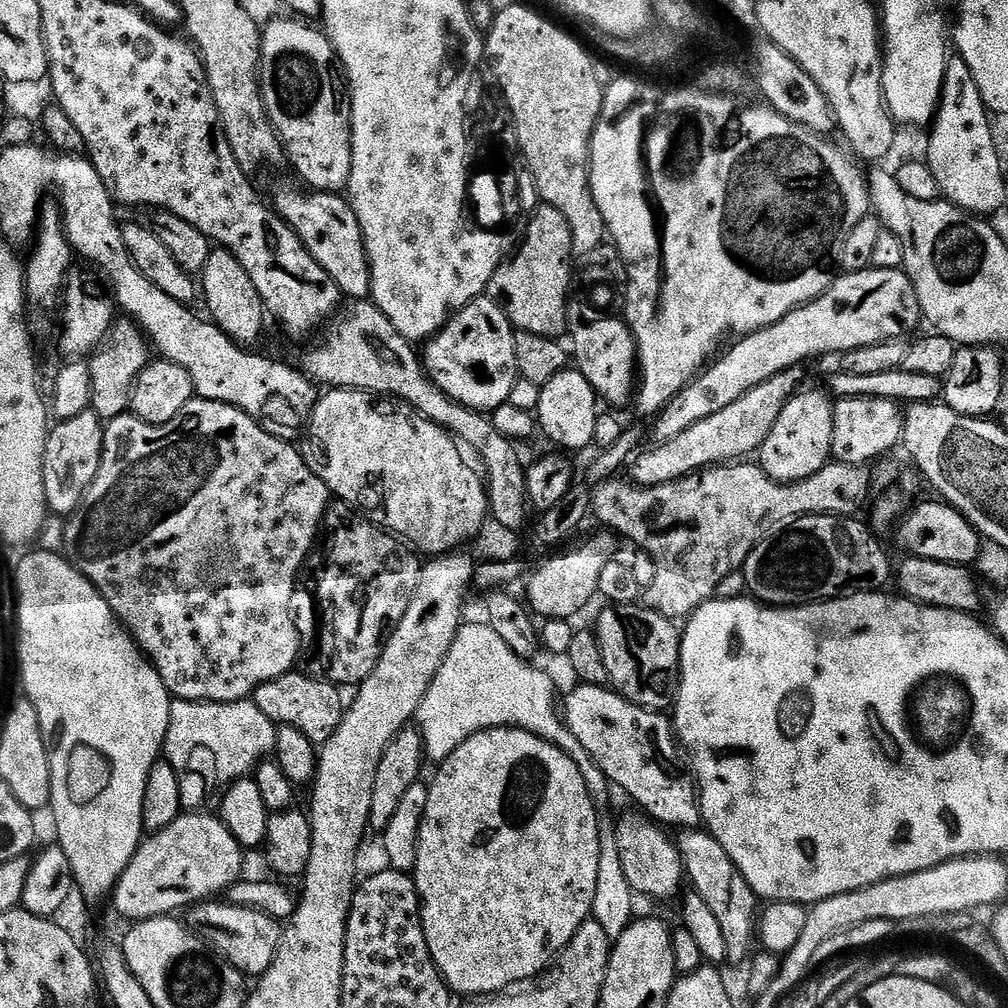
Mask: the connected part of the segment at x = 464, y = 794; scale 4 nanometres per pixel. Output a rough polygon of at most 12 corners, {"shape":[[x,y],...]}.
{"shape":[[475,733],[414,879],[449,989],[535,981],[591,917],[598,805],[562,749]]}

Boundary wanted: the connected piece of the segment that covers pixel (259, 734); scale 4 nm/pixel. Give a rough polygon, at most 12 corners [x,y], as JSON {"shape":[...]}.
{"shape":[[255,699],[176,700],[163,755],[192,800],[276,751]]}

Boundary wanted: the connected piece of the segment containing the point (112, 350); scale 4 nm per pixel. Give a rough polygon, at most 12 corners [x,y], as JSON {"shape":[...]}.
{"shape":[[118,324],[90,360],[90,408],[104,422],[129,411],[150,348]]}

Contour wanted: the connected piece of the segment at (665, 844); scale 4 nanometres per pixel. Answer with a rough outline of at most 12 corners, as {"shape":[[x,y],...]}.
{"shape":[[642,814],[622,819],[614,843],[633,893],[681,895],[679,847]]}

